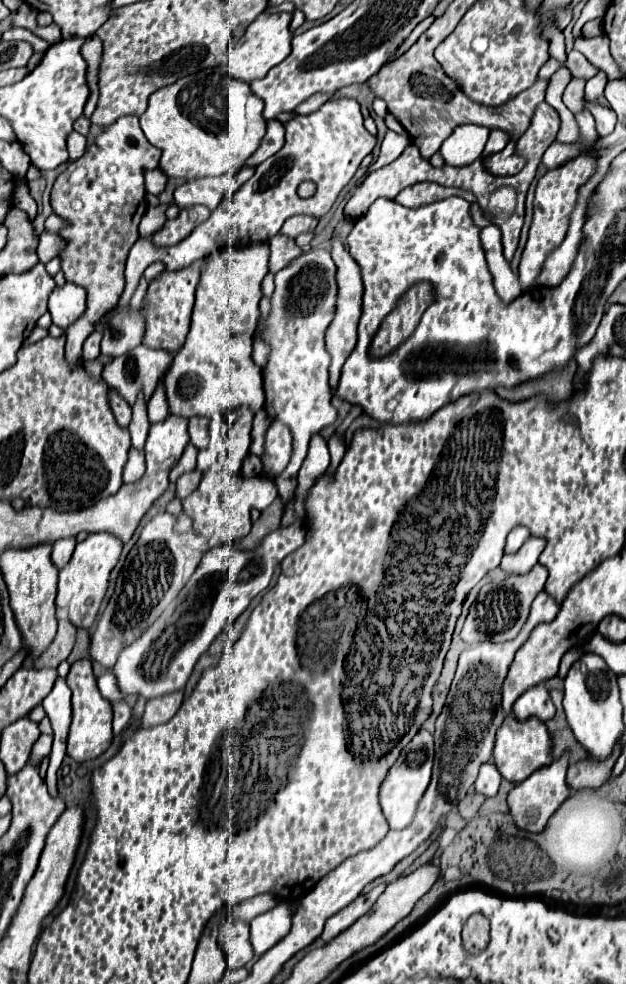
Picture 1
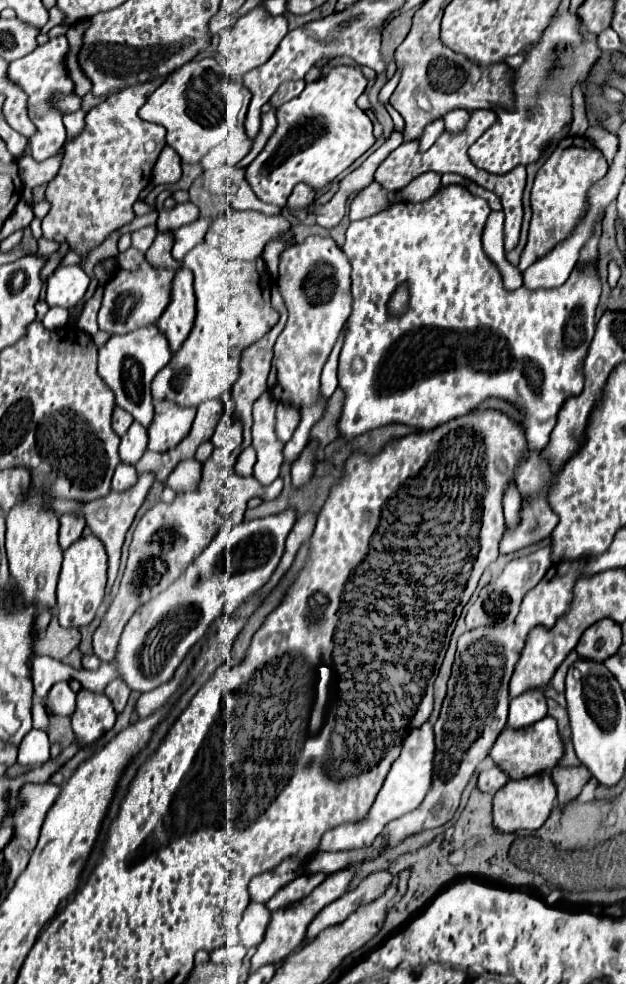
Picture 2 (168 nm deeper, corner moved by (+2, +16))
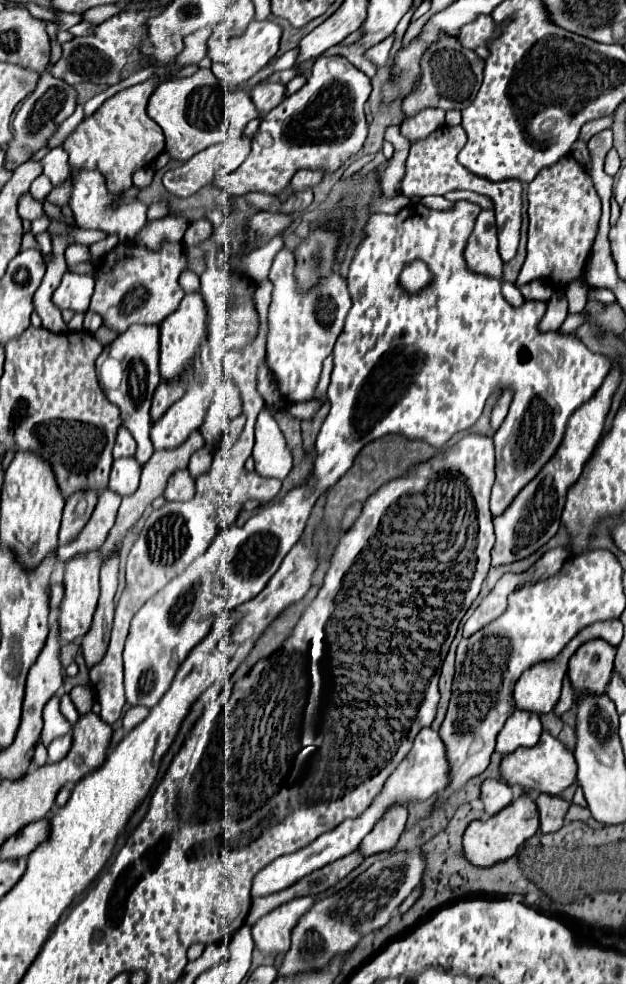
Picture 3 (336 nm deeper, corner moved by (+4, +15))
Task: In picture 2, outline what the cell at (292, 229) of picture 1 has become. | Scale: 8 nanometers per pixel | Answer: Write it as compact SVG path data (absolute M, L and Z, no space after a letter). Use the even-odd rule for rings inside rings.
M297 184L289 196L289 206L291 208L305 208L315 200L315 190L309 188L307 184Z

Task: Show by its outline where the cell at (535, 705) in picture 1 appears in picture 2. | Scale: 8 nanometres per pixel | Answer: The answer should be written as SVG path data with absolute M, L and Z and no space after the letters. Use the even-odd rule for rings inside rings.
M529 690L523 696L517 696L511 700L507 728L521 730L521 728L535 724L537 720L541 720L545 716L547 716L547 704L545 704L543 692L541 690L537 690L537 692Z

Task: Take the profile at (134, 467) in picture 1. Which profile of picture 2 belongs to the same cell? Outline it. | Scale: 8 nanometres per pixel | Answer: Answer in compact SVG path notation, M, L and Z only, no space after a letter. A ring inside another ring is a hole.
M121 462L121 464L117 466L117 470L115 470L111 490L125 492L125 490L129 490L135 482L137 482L137 472L135 472L135 468L131 468L129 464L123 464L123 462Z

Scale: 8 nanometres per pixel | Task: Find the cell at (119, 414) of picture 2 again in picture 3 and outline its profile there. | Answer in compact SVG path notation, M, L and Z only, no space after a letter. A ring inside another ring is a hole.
M127 427L117 429L117 439L115 439L115 449L113 457L123 457L123 455L133 455L135 453L135 439L127 431Z

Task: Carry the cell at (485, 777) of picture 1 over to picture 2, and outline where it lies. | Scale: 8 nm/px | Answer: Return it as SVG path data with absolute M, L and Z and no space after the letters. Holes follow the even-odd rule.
M487 766L479 772L479 790L487 792L487 794L495 794L497 790L501 790L505 784L509 782L509 778L505 776L505 772L501 772L501 768L497 766Z

